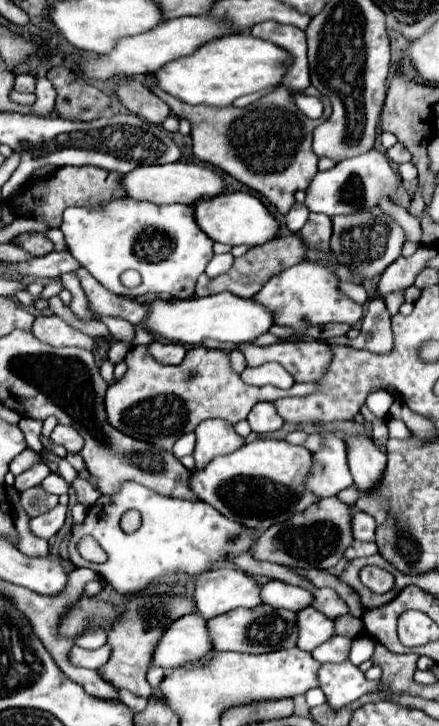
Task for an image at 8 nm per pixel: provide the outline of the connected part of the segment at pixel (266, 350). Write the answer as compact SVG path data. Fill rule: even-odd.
M205 339L203 346L211 349L219 349L225 352L233 351L237 347L241 347L245 359L247 359L247 366L259 367L268 362L281 363L295 381L317 381L319 377L323 377L323 373L327 371L327 365L331 361L331 349L328 344L320 340L303 341L297 339L293 341L277 342L271 345L251 345L251 343L232 344L219 342L212 339Z

